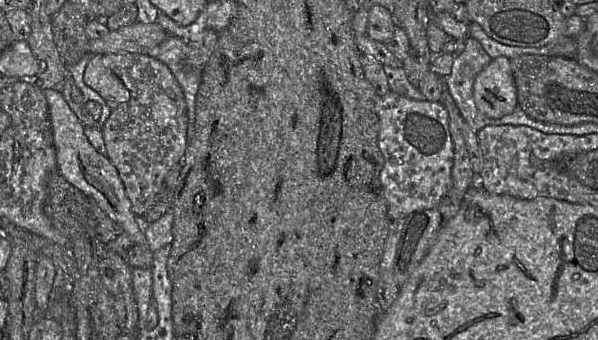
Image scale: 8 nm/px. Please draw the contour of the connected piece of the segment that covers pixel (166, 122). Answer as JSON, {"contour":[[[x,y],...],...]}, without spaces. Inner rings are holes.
{"contour":[[[139,53],[103,54],[102,61],[115,73],[130,92],[130,99],[112,111],[101,127],[107,157],[117,168],[129,198],[133,213],[142,219],[153,205],[167,174],[184,157],[188,144],[188,114],[183,90],[170,68],[160,60]]]}

